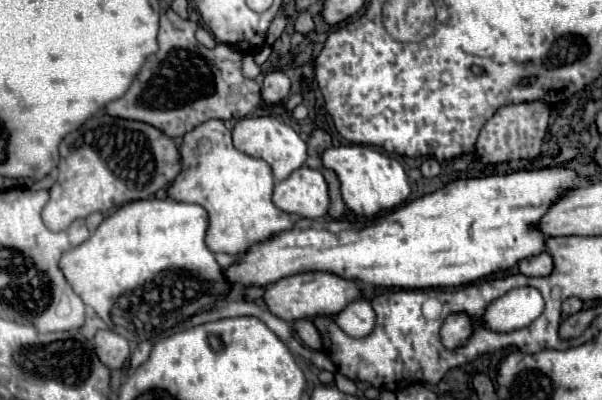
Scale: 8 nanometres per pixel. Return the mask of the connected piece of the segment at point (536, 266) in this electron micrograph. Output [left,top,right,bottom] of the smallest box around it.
[519,253,553,277]

